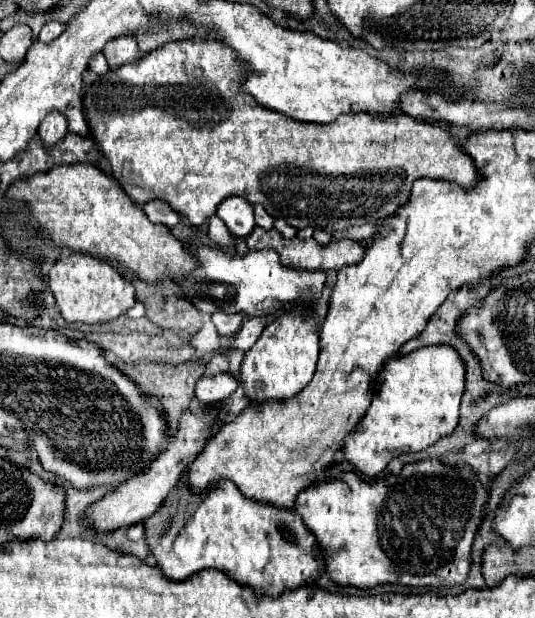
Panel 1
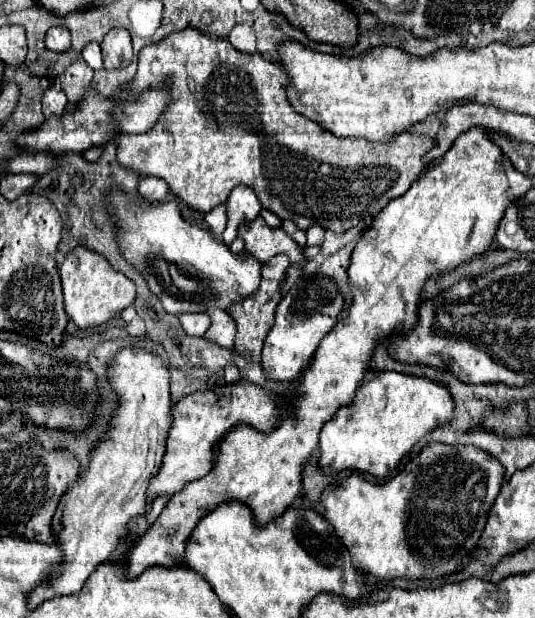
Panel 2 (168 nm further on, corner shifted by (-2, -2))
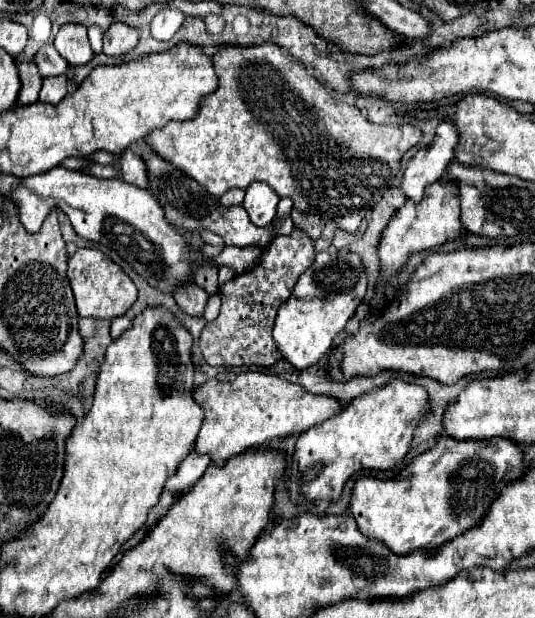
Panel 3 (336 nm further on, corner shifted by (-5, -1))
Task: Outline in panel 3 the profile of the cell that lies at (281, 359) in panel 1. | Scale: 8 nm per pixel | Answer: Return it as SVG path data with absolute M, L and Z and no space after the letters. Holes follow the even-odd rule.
M339 251L317 253L313 265L297 279L293 295L279 307L273 339L281 357L297 371L317 363L331 349L333 337L339 335L345 323L353 317L355 309L365 297L365 291L367 275L357 255L353 259L343 259L339 257Z

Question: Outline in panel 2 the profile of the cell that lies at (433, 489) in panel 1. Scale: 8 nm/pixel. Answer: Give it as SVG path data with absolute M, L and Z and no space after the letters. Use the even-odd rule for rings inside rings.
M430 442L428 446L424 446L424 450L412 458L404 470L400 474L396 474L392 480L384 482L384 486L380 484L370 484L366 482L364 478L360 476L348 476L340 486L332 488L332 490L326 490L324 496L322 496L322 504L324 504L324 518L334 526L336 534L342 538L342 542L346 544L346 548L350 550L350 556L352 560L356 562L358 568L362 568L366 574L370 576L376 576L378 580L394 580L394 578L406 578L406 580L416 580L416 578L440 578L440 576L450 576L454 574L464 558L468 556L470 550L476 548L478 540L480 540L480 534L486 526L486 520L488 520L488 512L506 480L504 476L506 468L500 464L500 460L496 460L492 454L476 448L476 446L448 446L448 444L438 444L438 442Z

